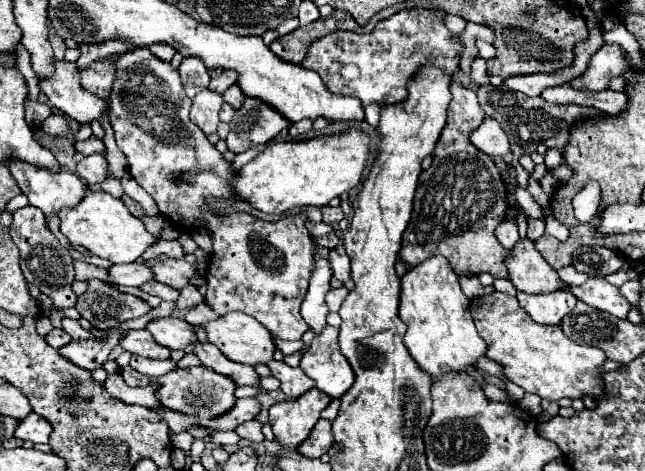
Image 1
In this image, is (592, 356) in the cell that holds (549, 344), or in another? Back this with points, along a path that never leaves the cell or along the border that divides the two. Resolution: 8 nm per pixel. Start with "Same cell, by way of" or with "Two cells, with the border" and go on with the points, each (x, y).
Same cell, by way of (587, 362)

